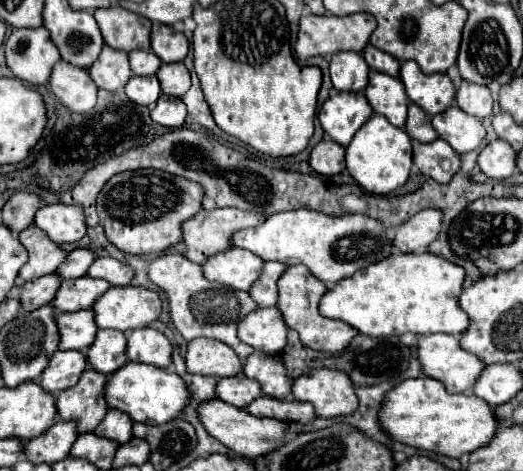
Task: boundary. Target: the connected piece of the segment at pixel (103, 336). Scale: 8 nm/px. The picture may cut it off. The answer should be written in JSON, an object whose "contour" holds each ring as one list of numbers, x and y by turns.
{"contour":[[99,330,95,342,87,350,87,362,103,374,111,374,115,368,121,368,127,362,125,334,115,330]]}

